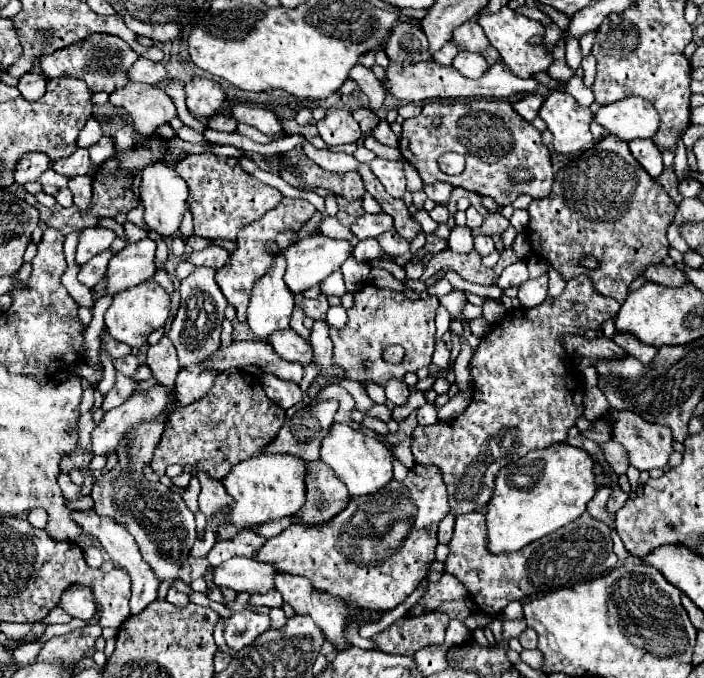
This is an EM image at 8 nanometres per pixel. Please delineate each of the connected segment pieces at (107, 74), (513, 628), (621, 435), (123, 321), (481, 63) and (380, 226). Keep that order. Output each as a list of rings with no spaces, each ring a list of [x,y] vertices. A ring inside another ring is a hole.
[[[93,34],[91,38],[87,38],[87,42],[77,42],[75,46],[67,46],[67,50],[57,50],[55,54],[41,58],[39,64],[47,78],[71,76],[83,80],[93,94],[95,92],[111,94],[115,88],[127,84],[127,76],[123,76],[123,70],[127,70],[127,66],[131,66],[135,58],[139,56],[121,38],[111,38],[109,34]]]
[[[519,618],[519,620],[505,620],[505,624],[503,624],[503,638],[505,638],[505,644],[509,642],[511,636],[519,636],[525,628],[527,628],[527,624],[525,624],[523,618]]]
[[[609,408],[605,416],[611,420],[611,438],[625,448],[629,466],[635,466],[641,472],[643,470],[649,472],[653,468],[667,466],[667,460],[673,452],[673,438],[671,438],[671,430],[667,430],[667,426],[643,422],[643,418],[639,418],[637,414],[631,414],[627,410],[615,410],[615,408]]]
[[[147,280],[143,284],[125,288],[113,296],[111,306],[105,312],[105,328],[111,338],[125,342],[131,348],[133,346],[141,348],[147,342],[147,336],[165,324],[169,316],[169,306],[171,306],[171,298],[167,296],[167,292],[157,282]]]
[[[459,52],[457,58],[453,60],[453,68],[463,74],[465,78],[481,78],[489,64],[485,62],[485,58],[481,54],[475,54],[475,52]]]
[[[379,212],[379,214],[363,214],[353,226],[351,226],[351,232],[363,240],[363,238],[373,238],[373,236],[379,236],[387,230],[393,230],[393,222],[391,222],[391,216],[387,216],[385,212]]]

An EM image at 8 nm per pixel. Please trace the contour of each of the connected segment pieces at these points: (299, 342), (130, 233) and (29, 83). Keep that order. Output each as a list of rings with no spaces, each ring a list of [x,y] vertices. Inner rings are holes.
[[[291,328],[289,330],[277,330],[275,334],[271,334],[267,338],[267,344],[275,350],[275,354],[281,360],[287,360],[287,362],[303,364],[303,362],[311,362],[311,358],[313,358],[311,346]]]
[[[125,222],[125,224],[123,224],[123,228],[125,228],[125,236],[127,236],[127,240],[129,240],[129,242],[139,242],[139,240],[147,238],[147,230],[143,230],[143,228],[135,226],[133,222]]]
[[[27,72],[25,76],[19,78],[19,92],[23,98],[27,100],[39,100],[39,96],[45,94],[45,84],[47,78],[43,74],[35,74],[35,72]]]

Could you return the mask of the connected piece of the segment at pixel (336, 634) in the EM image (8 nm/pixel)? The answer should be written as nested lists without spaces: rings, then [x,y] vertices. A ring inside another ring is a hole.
[[[281,572],[281,574],[275,576],[273,582],[275,582],[275,590],[283,596],[283,602],[289,604],[289,606],[295,610],[295,614],[307,614],[307,616],[311,616],[313,622],[321,628],[323,638],[325,638],[327,642],[331,642],[337,650],[345,650],[345,648],[351,646],[351,642],[345,638],[345,630],[347,630],[349,618],[357,616],[357,618],[361,620],[361,624],[369,624],[369,622],[379,622],[381,616],[383,616],[383,612],[377,612],[377,610],[355,608],[355,606],[351,606],[349,602],[345,602],[343,598],[333,596],[333,594],[329,594],[329,592],[325,592],[325,590],[315,588],[315,586],[313,586],[307,578],[303,578],[303,576],[295,576],[295,574],[289,574],[289,572]]]

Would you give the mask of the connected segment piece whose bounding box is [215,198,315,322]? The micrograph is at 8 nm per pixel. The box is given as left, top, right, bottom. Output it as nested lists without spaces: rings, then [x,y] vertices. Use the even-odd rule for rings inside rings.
[[[283,198],[279,202],[279,206],[275,206],[273,210],[269,210],[267,214],[263,214],[259,220],[247,224],[239,234],[237,234],[237,250],[229,256],[227,264],[215,274],[215,282],[221,288],[223,296],[227,298],[227,302],[231,306],[235,306],[237,310],[237,318],[239,322],[245,322],[245,310],[247,310],[247,302],[249,302],[249,294],[251,294],[251,286],[267,272],[267,266],[271,266],[271,252],[265,250],[265,242],[267,240],[275,240],[277,234],[287,234],[291,238],[299,238],[299,228],[315,214],[315,206],[309,204],[307,200],[299,200],[299,198]]]

